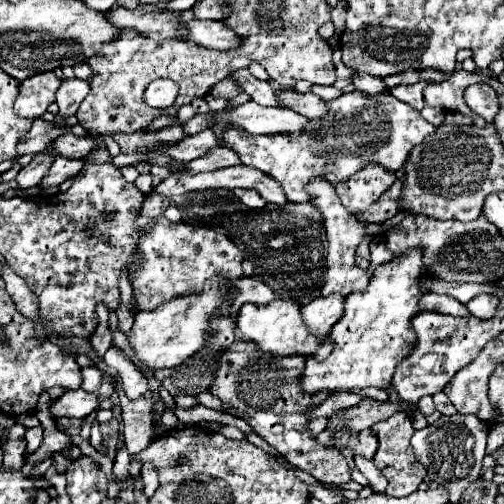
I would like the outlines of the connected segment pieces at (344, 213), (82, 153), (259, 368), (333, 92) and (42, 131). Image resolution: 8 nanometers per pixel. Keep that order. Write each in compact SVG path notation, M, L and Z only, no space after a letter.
M316 178L314 182L310 182L308 186L310 194L314 194L314 198L310 200L320 214L324 216L324 228L328 234L328 253L326 257L326 286L322 288L322 296L328 296L332 292L340 292L340 294L352 294L354 290L364 290L369 284L366 271L356 266L355 257L356 249L362 240L364 230L368 228L370 232L378 232L380 224L360 224L356 218L352 218L352 214L342 206L340 198L336 196L334 188L328 182L322 182L322 178Z
M72 132L62 134L54 140L54 148L58 156L66 158L86 158L92 150L96 150L96 142L90 136L74 136Z
M236 338L230 346L222 350L218 368L214 372L214 382L208 390L222 400L222 412L246 420L252 432L262 436L292 466L302 468L320 482L344 484L350 480L350 470L342 452L334 450L332 446L318 444L316 438L308 432L308 422L312 420L308 418L308 410L320 406L330 396L330 392L304 392L304 388L300 386L304 364L306 358L302 356L266 354L258 350L254 342Z
M312 86L311 91L320 96L320 98L326 98L326 100L334 100L338 96L342 96L342 90L334 88L334 86Z
M34 120L30 132L18 140L18 146L16 146L16 158L18 160L20 156L24 154L38 154L38 150L42 150L42 146L50 144L54 138L58 136L58 130L52 128L50 122L44 122L44 120Z

